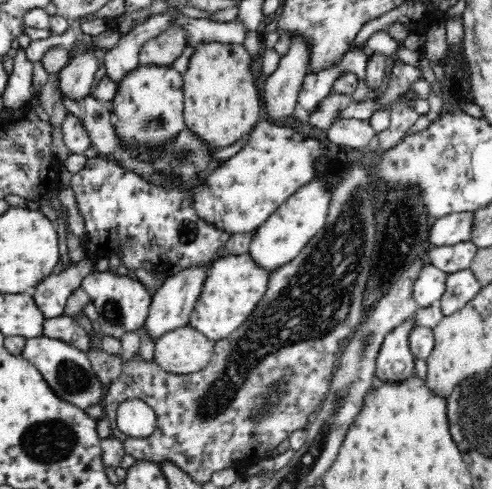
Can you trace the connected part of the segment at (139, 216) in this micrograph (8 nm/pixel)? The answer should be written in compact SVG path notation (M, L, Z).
M185 127L158 145L119 141L121 150L148 163L155 176L143 176L105 153L88 158L85 167L72 176L77 212L85 225L83 242L85 257L90 260L119 256L130 273L143 268L145 262L169 262L174 268L185 268L218 257L219 248L232 234L203 219L195 208L198 188L211 172L222 167L215 158L219 148L213 147L195 131Z

